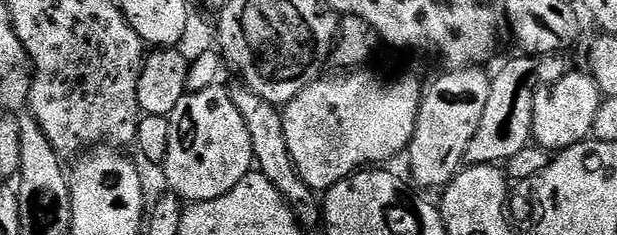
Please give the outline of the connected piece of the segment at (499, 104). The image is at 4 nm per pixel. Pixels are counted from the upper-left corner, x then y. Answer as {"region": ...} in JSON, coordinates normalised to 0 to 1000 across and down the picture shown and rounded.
{"region":[[[838,234],[833,260],[825,260],[812,298],[806,328],[796,340],[796,404],[789,417],[789,455],[783,472],[783,506],[776,506],[776,557],[770,557],[770,591],[757,609],[754,677],[760,702],[806,702],[807,694],[822,694],[828,660],[840,643],[848,643],[864,600],[864,400],[865,366],[857,366],[857,323],[869,302],[874,277],[872,247],[856,234]]]}

